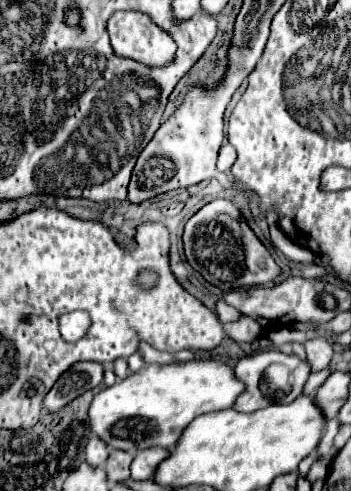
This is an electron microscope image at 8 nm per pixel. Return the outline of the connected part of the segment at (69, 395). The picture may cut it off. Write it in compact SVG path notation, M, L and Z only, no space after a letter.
M94 361L74 363L54 383L54 387L50 389L50 393L44 399L44 407L48 411L58 411L64 405L68 405L72 399L76 399L82 393L100 385L100 381L102 381L102 365L100 363L94 363Z

